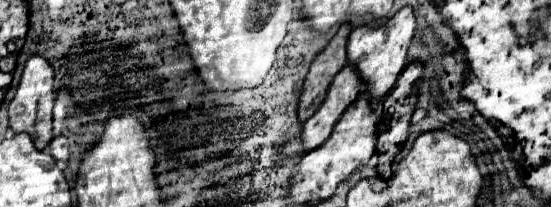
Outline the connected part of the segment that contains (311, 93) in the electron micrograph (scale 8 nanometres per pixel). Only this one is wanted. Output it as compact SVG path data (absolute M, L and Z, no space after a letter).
M342 24L336 36L328 42L328 46L320 54L316 54L304 82L304 92L300 96L300 106L298 106L300 122L306 122L320 108L330 82L346 64L346 44L350 30L352 30L350 24Z

